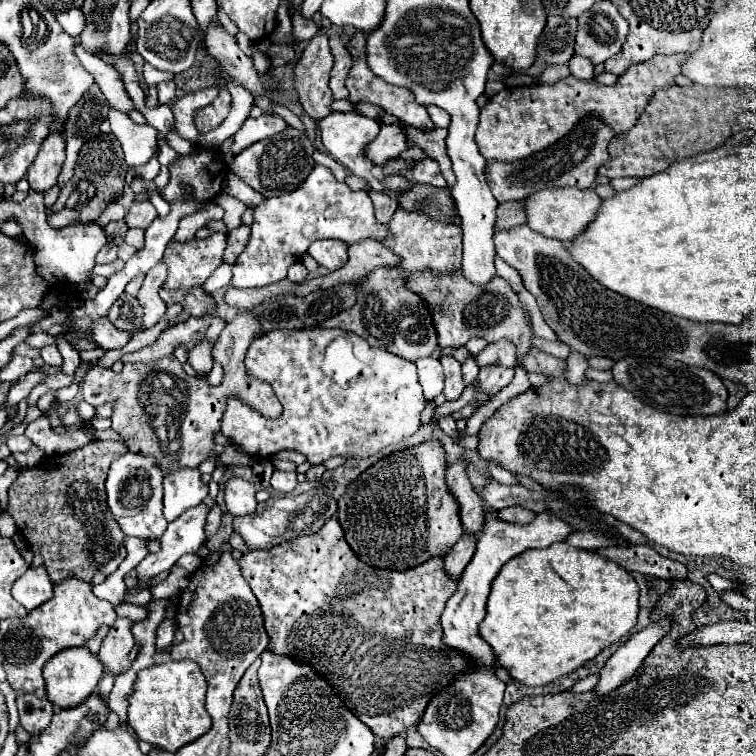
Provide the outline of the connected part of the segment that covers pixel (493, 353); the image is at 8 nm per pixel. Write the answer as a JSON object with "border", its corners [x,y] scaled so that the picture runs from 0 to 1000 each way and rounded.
{"border":[[[665,450],[665,455],[647,455],[639,466],[628,471],[628,479],[634,487],[642,484],[676,487],[681,481],[681,458],[671,450]]]}

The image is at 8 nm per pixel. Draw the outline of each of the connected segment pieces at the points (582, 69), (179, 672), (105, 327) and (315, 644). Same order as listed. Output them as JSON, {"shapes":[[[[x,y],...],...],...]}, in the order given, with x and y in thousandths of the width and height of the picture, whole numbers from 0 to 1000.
{"shapes":[[[[758,74],[753,79],[753,93],[763,106],[782,106],[784,103],[784,87],[779,79],[771,79],[771,74]]],[[[218,876],[205,878],[181,892],[176,915],[168,921],[168,958],[179,966],[184,979],[202,984],[205,989],[231,995],[245,984],[274,971],[279,950],[271,939],[274,902],[258,876]]],[[[143,421],[131,423],[131,429],[126,429],[126,452],[134,460],[149,463],[149,460],[163,460],[168,455],[173,444],[157,444],[157,437],[144,425]]],[[[438,685],[433,693],[427,693],[427,698],[411,709],[401,709],[401,712],[390,712],[382,714],[380,720],[369,720],[366,725],[356,725],[356,728],[329,728],[327,733],[321,733],[321,738],[316,741],[319,757],[327,765],[329,775],[335,778],[335,786],[343,794],[348,817],[351,817],[351,833],[356,839],[356,860],[369,865],[369,868],[385,868],[393,876],[401,876],[406,881],[411,881],[417,889],[422,889],[422,894],[433,897],[433,902],[438,905],[438,910],[443,910],[446,921],[454,926],[454,931],[483,958],[491,963],[491,968],[496,971],[496,976],[501,979],[515,979],[517,974],[530,971],[533,966],[538,966],[541,960],[549,960],[557,947],[560,947],[560,937],[565,934],[565,926],[570,926],[570,921],[575,921],[575,915],[586,913],[594,902],[602,899],[602,894],[607,894],[610,889],[615,889],[620,884],[618,873],[591,857],[583,849],[583,831],[581,831],[581,815],[589,804],[589,796],[594,794],[594,788],[602,783],[604,770],[597,767],[583,749],[586,738],[581,741],[570,741],[565,746],[554,746],[554,751],[544,751],[538,757],[501,757],[496,751],[485,751],[478,741],[470,741],[470,733],[464,730],[464,725],[459,722],[459,717],[454,714],[454,701],[446,690],[446,685]]]]}

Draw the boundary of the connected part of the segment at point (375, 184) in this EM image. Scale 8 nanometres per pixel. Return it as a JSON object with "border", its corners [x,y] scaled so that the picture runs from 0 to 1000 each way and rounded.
{"border":[[[438,148],[435,153],[430,153],[430,156],[422,161],[427,193],[433,196],[433,201],[438,204],[438,209],[446,212],[446,214],[451,214],[464,230],[488,238],[495,253],[522,263],[524,255],[513,251],[503,239],[492,233],[491,224],[493,218],[491,214],[485,214],[483,206],[480,206],[480,196],[483,196],[491,185],[496,185],[496,180],[501,177],[501,167],[504,167],[504,164],[501,164],[499,159],[485,156],[485,153],[480,153],[480,151],[470,151],[470,148]]]}

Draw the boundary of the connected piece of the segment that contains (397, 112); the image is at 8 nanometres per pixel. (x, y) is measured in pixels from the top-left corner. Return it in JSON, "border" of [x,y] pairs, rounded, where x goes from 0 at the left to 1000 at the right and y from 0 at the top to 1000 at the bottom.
{"border":[[[472,42],[462,56],[459,56],[459,63],[467,74],[467,90],[459,101],[459,119],[462,119],[462,132],[467,138],[472,135],[488,135],[488,138],[496,138],[501,140],[504,146],[509,146],[512,151],[522,153],[525,159],[530,159],[533,164],[538,167],[546,167],[552,172],[560,172],[560,175],[570,175],[575,172],[575,167],[570,164],[570,156],[565,151],[565,143],[552,138],[549,135],[549,127],[544,127],[544,122],[538,122],[538,116],[528,116],[528,114],[520,114],[520,111],[512,111],[509,106],[504,106],[501,101],[496,101],[488,87],[485,87],[485,77],[483,77],[483,45],[480,42]]]}

